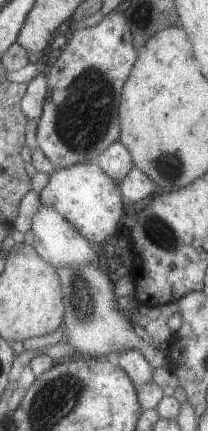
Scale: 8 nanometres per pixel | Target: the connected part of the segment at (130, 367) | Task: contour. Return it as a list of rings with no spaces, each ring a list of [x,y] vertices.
[[[125,350],[116,354],[109,354],[107,359],[113,365],[122,367],[132,379],[136,388],[153,381],[155,368],[139,350]]]

